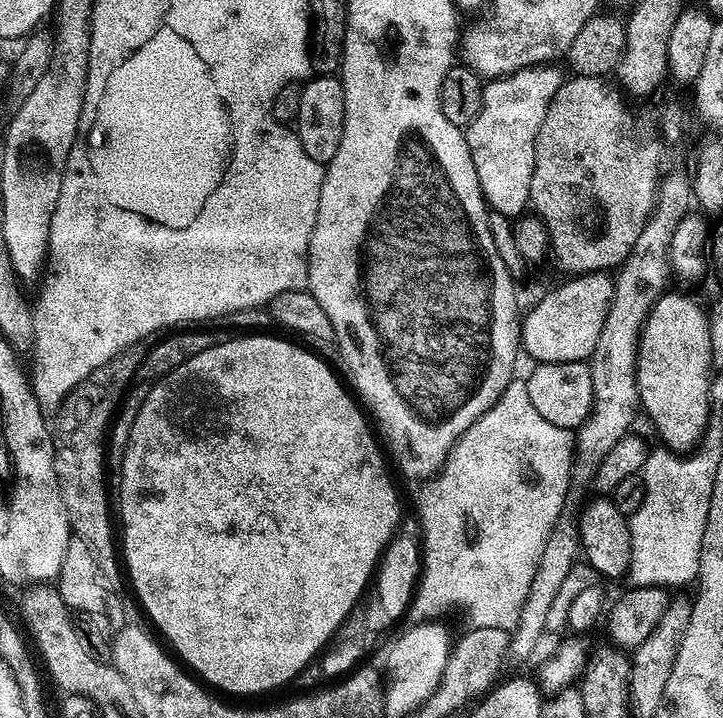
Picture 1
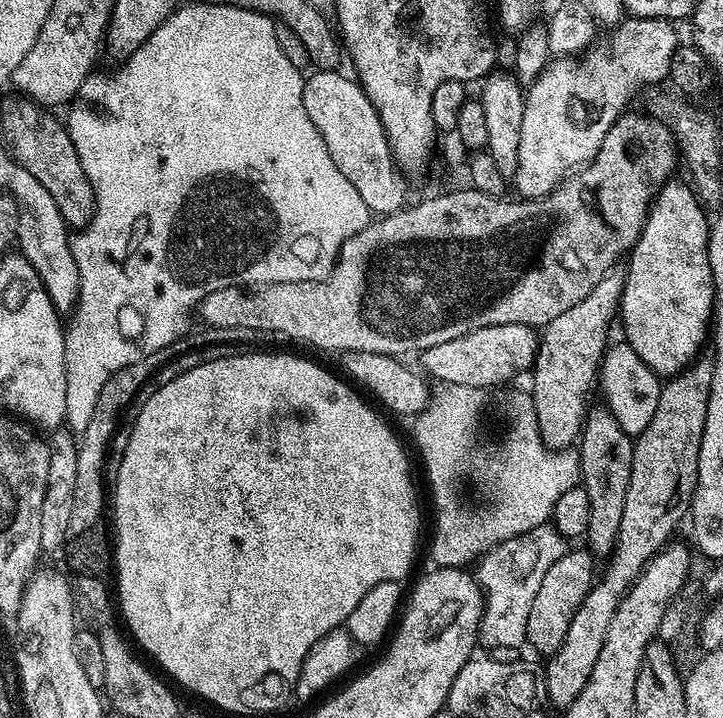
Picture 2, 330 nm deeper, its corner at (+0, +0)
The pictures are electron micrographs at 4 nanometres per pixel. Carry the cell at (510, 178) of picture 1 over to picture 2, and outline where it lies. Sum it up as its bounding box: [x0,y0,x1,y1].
[514,16,682,200]

